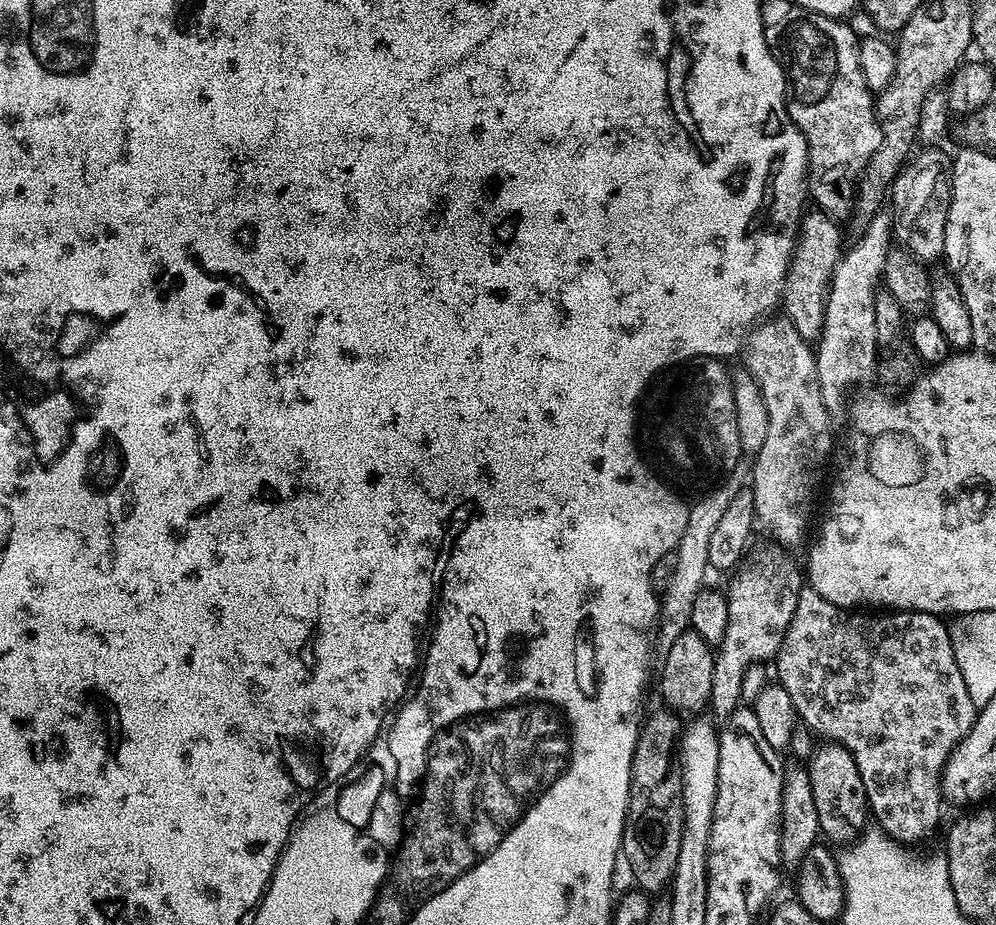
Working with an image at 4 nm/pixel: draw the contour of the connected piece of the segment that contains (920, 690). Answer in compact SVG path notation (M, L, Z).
M807 586L801 587L800 597L798 598L798 606L794 606L794 618L790 622L790 626L786 630L786 638L782 638L782 646L776 652L774 657L774 665L776 664L776 672L774 668L775 679L786 690L786 694L790 694L790 702L794 702L794 710L796 711L799 723L809 729L817 737L825 736L824 740L828 742L835 742L843 745L843 748L849 752L854 758L854 762L858 766L858 774L862 774L862 786L866 786L866 798L868 799L868 806L874 820L877 820L879 831L883 832L885 836L892 837L893 840L899 841L905 846L913 846L919 840L924 840L936 827L940 824L940 800L942 801L942 787L941 777L944 775L944 767L948 759L955 749L960 745L962 740L966 738L966 734L972 728L972 723L976 720L977 709L974 702L970 698L970 690L966 690L966 678L962 678L962 670L958 670L958 662L954 658L954 646L952 645L952 634L949 625L944 625L945 621L938 616L931 616L929 612L901 612L899 610L880 610L877 611L877 616L867 616L867 611L864 610L849 610L847 608L840 608L834 602L826 602L826 598L822 598L822 594L818 594L814 589Z

